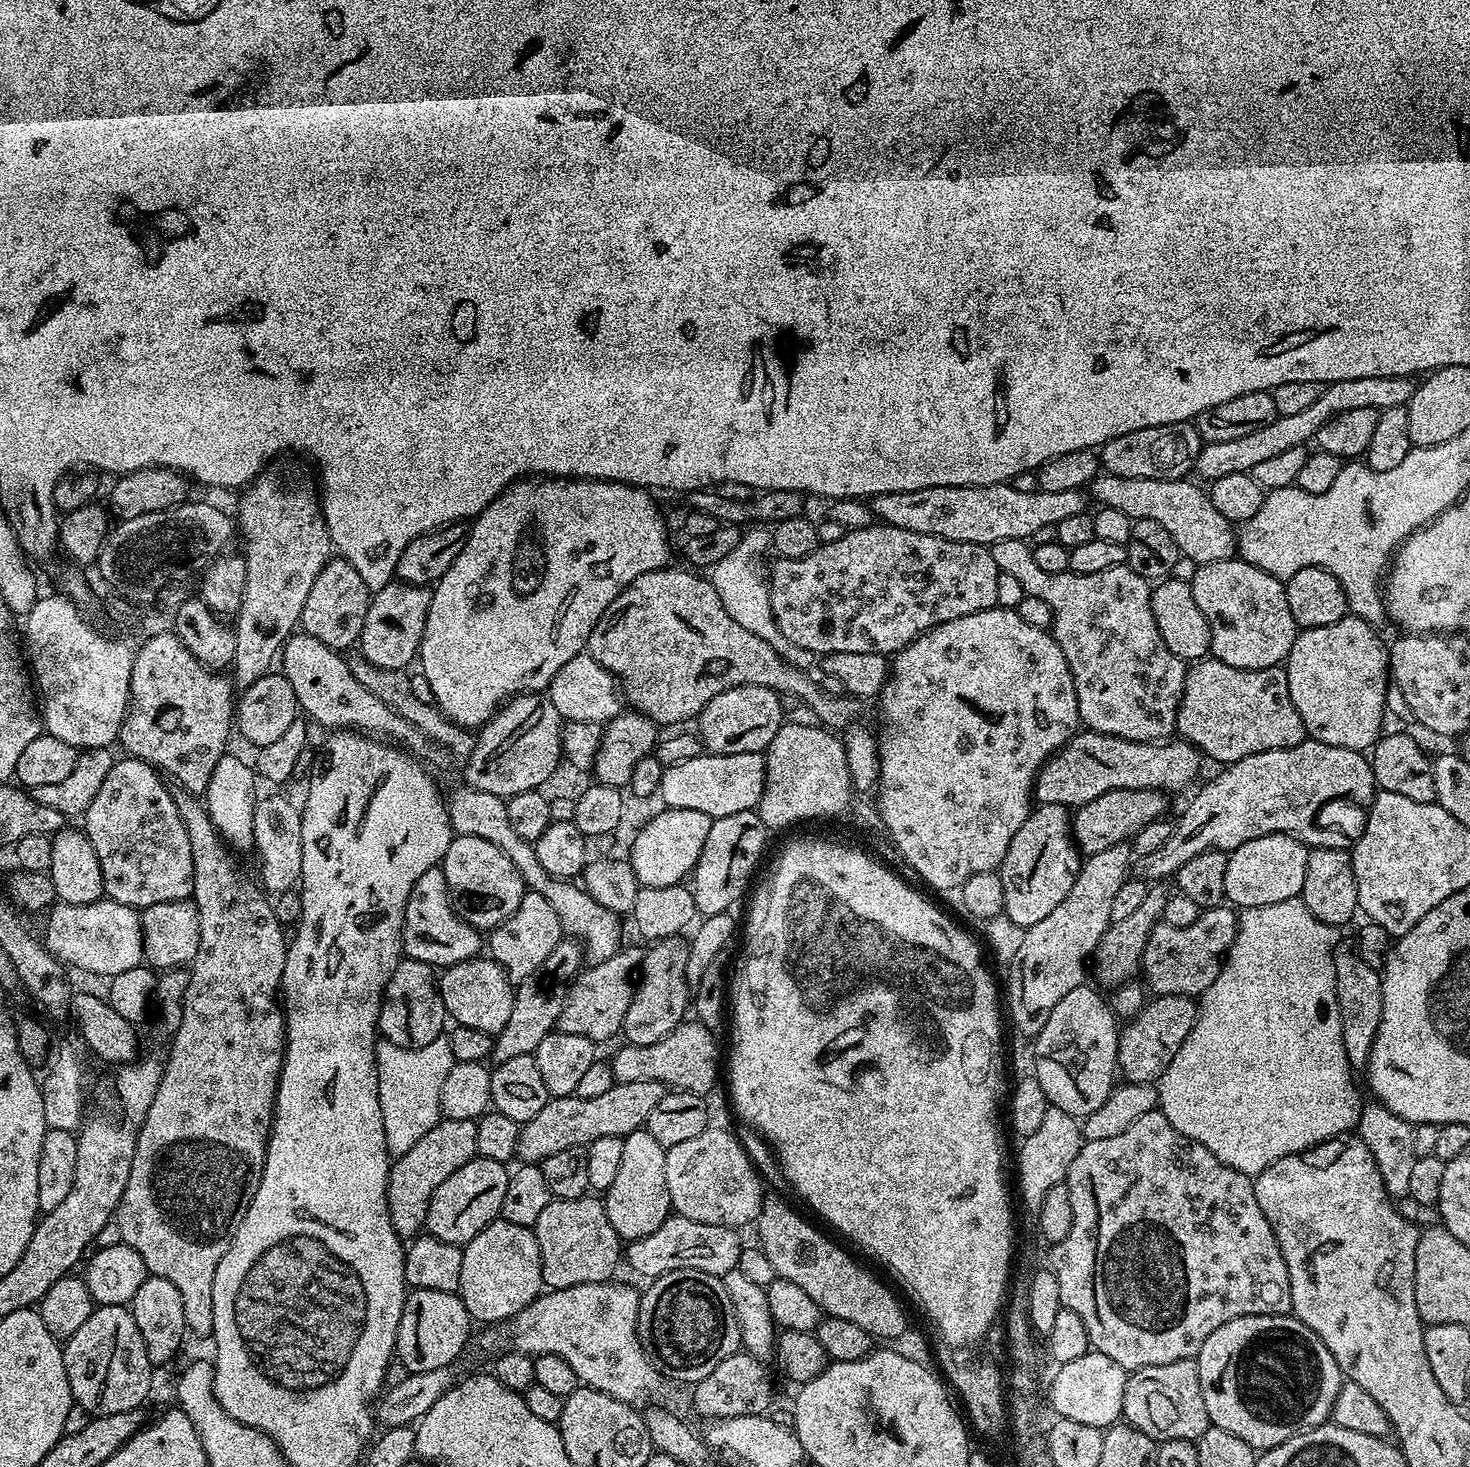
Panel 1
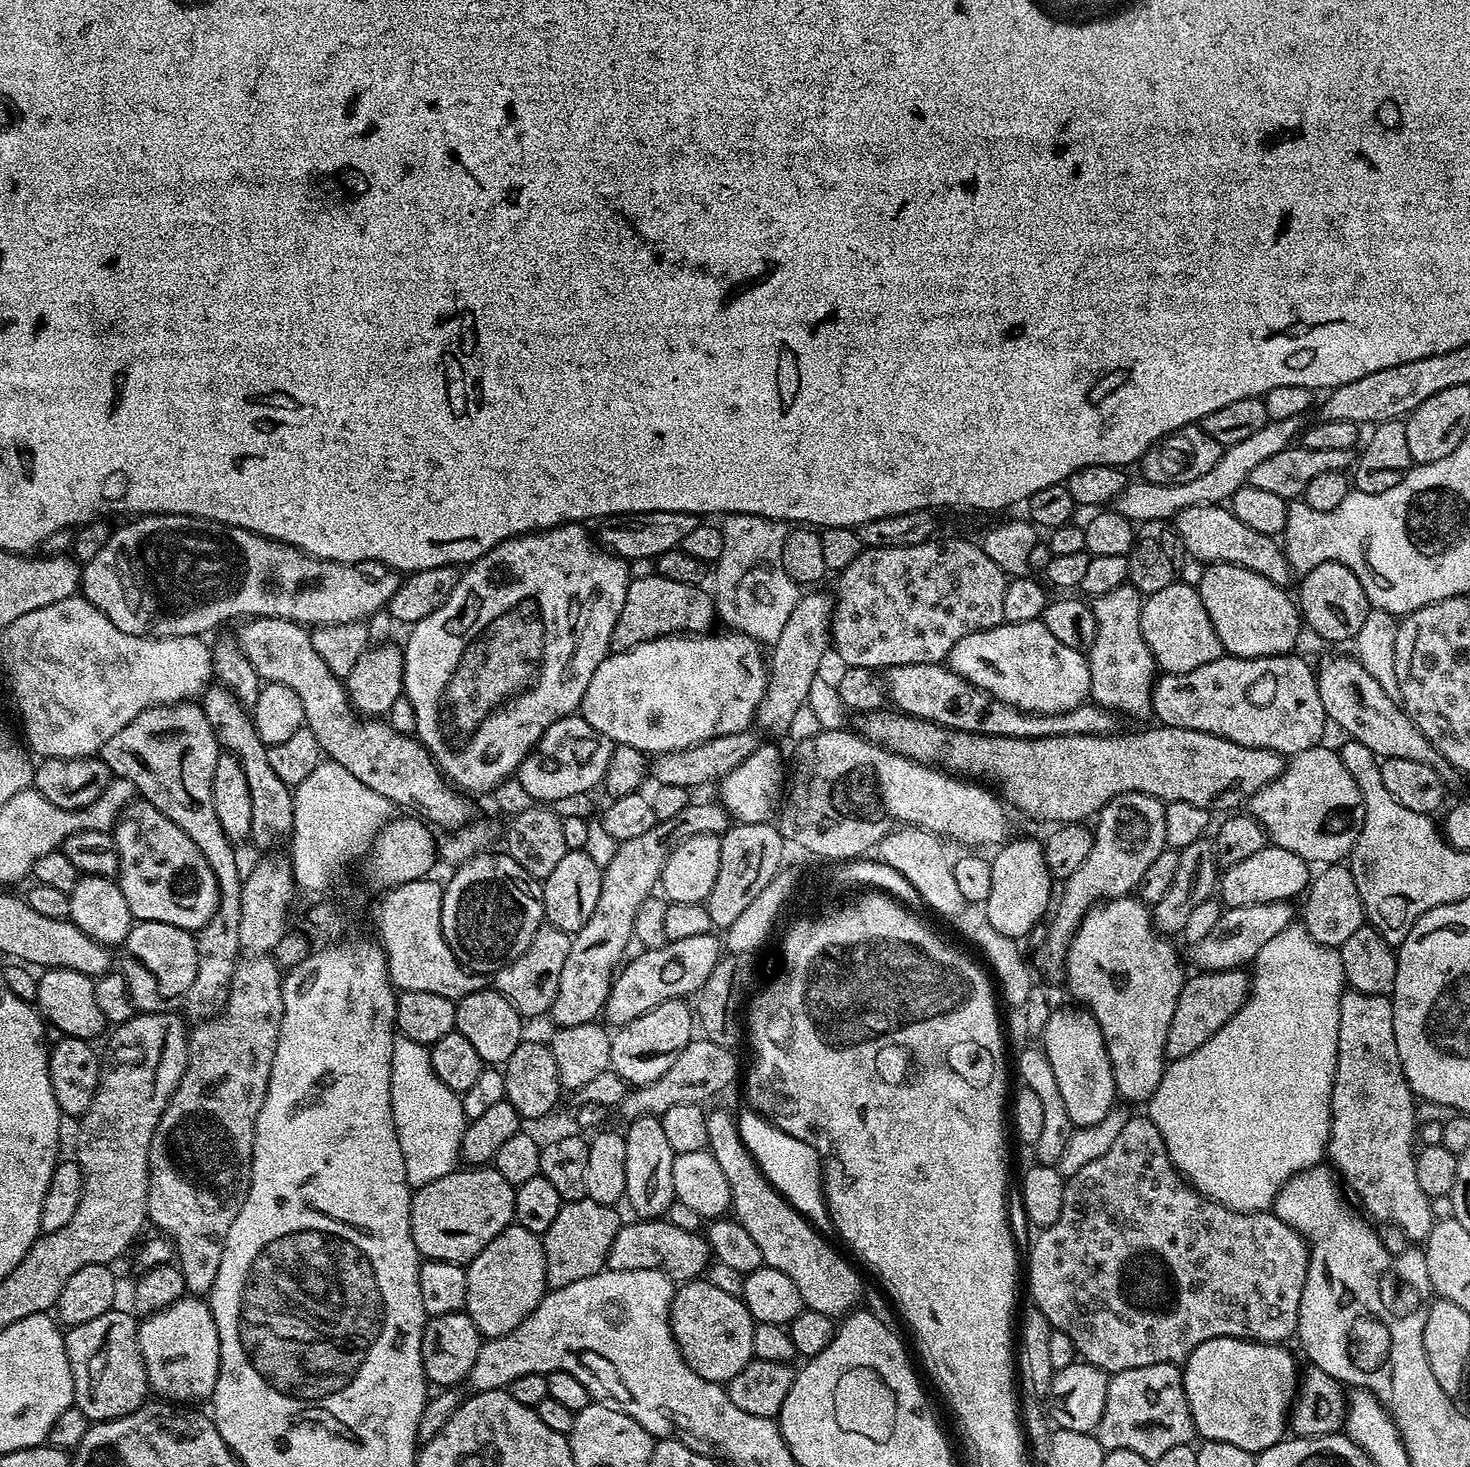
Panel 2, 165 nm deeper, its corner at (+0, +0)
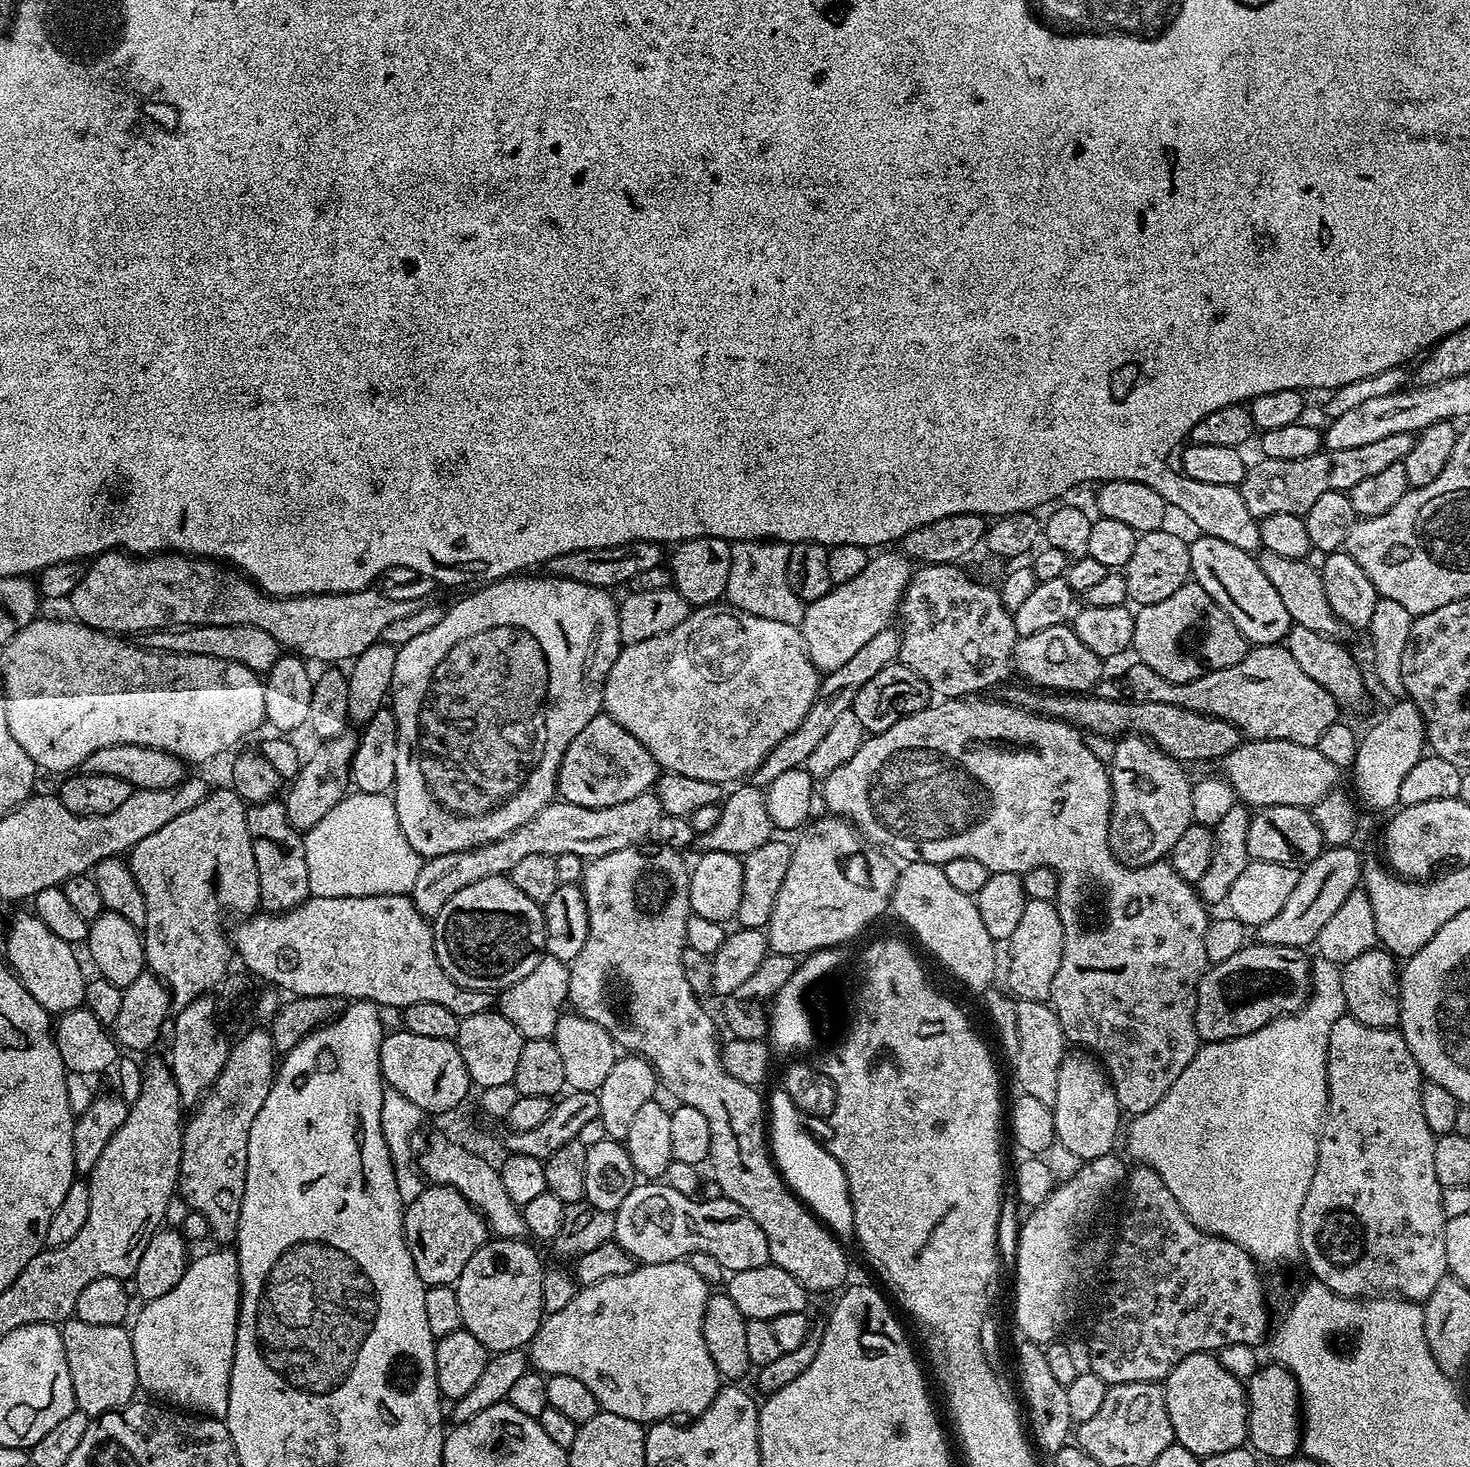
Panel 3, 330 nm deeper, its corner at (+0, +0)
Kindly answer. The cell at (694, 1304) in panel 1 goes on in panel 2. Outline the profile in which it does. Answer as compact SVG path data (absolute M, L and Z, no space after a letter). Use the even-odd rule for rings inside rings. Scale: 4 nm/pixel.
M706 1278L684 1283L672 1294L672 1332L684 1361L703 1380L727 1385L754 1358L754 1330L752 1314L740 1296L718 1290Z

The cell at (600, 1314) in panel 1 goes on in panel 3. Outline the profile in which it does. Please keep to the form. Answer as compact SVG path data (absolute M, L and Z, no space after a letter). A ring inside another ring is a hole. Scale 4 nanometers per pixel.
M684 1260L665 1264L640 1264L633 1267L630 1274L622 1274L618 1278L606 1278L602 1282L581 1287L576 1296L570 1298L569 1305L562 1310L545 1315L530 1345L531 1367L545 1377L570 1374L570 1378L579 1378L594 1393L594 1398L598 1398L603 1411L610 1414L622 1414L622 1418L630 1418L645 1426L664 1422L669 1418L695 1418L708 1409L710 1402L714 1402L714 1398L722 1387L720 1371L714 1366L714 1358L710 1358L710 1350L706 1350L706 1338L702 1334L702 1322L706 1314L706 1302L709 1295L710 1285L702 1278L702 1274L697 1274Z

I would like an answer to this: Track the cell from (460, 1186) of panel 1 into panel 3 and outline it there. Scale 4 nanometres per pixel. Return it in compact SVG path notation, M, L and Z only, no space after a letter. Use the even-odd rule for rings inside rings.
M446 1184L425 1186L418 1198L407 1201L404 1209L404 1237L414 1258L414 1270L425 1286L455 1285L466 1262L486 1243L490 1229L484 1215L458 1190Z

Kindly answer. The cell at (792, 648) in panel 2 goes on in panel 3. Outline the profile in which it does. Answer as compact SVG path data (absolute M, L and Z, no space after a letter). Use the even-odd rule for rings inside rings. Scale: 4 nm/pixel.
M882 550L868 560L866 568L858 576L833 585L822 598L805 605L800 629L808 656L817 671L827 674L838 669L860 647L866 646L876 634L889 627L899 611L900 600L908 588L913 571L911 561L903 553Z

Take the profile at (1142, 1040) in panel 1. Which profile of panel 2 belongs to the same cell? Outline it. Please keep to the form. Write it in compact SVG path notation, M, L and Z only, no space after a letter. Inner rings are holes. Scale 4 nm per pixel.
M1239 968L1222 970L1221 972L1197 971L1196 976L1189 975L1182 986L1182 994L1178 998L1178 1006L1174 1010L1174 1018L1170 1022L1170 1030L1166 1036L1165 1057L1169 1061L1186 1058L1186 1054L1194 1054L1202 1042L1214 1038L1238 1010L1246 1002L1250 991L1250 976Z

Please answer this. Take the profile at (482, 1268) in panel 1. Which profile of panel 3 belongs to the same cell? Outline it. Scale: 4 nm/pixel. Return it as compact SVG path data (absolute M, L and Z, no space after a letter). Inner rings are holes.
M524 1238L489 1239L466 1262L454 1285L462 1310L463 1331L474 1334L489 1353L515 1352L531 1345L546 1315L542 1302L542 1282L546 1265Z

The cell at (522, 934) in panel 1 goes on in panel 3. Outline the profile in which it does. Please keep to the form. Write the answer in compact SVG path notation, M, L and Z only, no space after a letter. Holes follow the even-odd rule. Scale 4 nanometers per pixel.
M545 954L538 966L522 978L522 982L514 982L514 986L499 993L498 1011L519 1030L525 1040L546 1040L554 1034L554 1026L558 1026L558 1018L564 1015L568 1004L568 970L569 965L565 961Z

